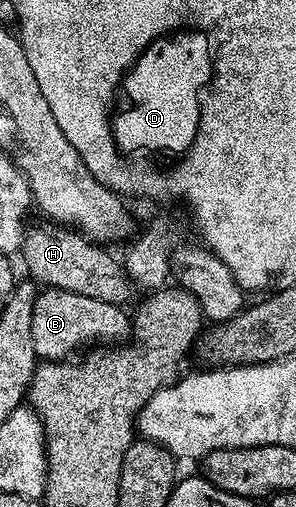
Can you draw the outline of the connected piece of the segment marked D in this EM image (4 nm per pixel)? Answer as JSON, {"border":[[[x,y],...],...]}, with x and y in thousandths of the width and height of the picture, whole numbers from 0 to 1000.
{"border":[[[608,59],[574,65],[561,71],[537,73],[534,79],[514,83],[514,87],[493,95],[470,108],[466,118],[456,120],[456,128],[443,132],[439,142],[416,154],[409,168],[412,187],[429,187],[426,195],[443,205],[443,217],[432,219],[416,209],[416,237],[395,233],[395,241],[385,247],[389,254],[389,290],[405,300],[459,292],[466,296],[470,284],[497,284],[497,292],[618,292],[618,284],[632,284],[632,276],[645,276],[645,252],[659,252],[659,174],[672,174],[672,166],[686,166],[686,158],[713,158],[713,144],[720,140],[720,105],[713,99],[713,87],[699,81],[699,69],[689,63],[669,59]]]}

